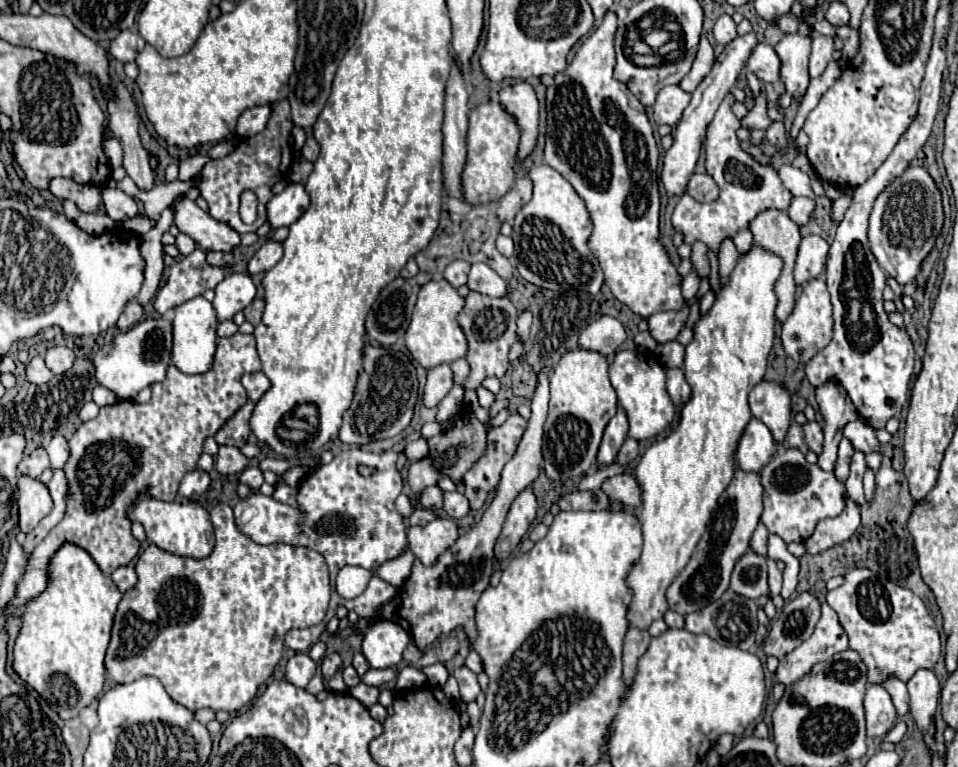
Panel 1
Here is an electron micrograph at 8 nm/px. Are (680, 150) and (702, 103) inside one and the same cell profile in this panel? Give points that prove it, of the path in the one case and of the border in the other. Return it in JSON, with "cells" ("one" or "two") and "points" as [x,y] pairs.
{"cells":"one","points":[[691,127]]}

